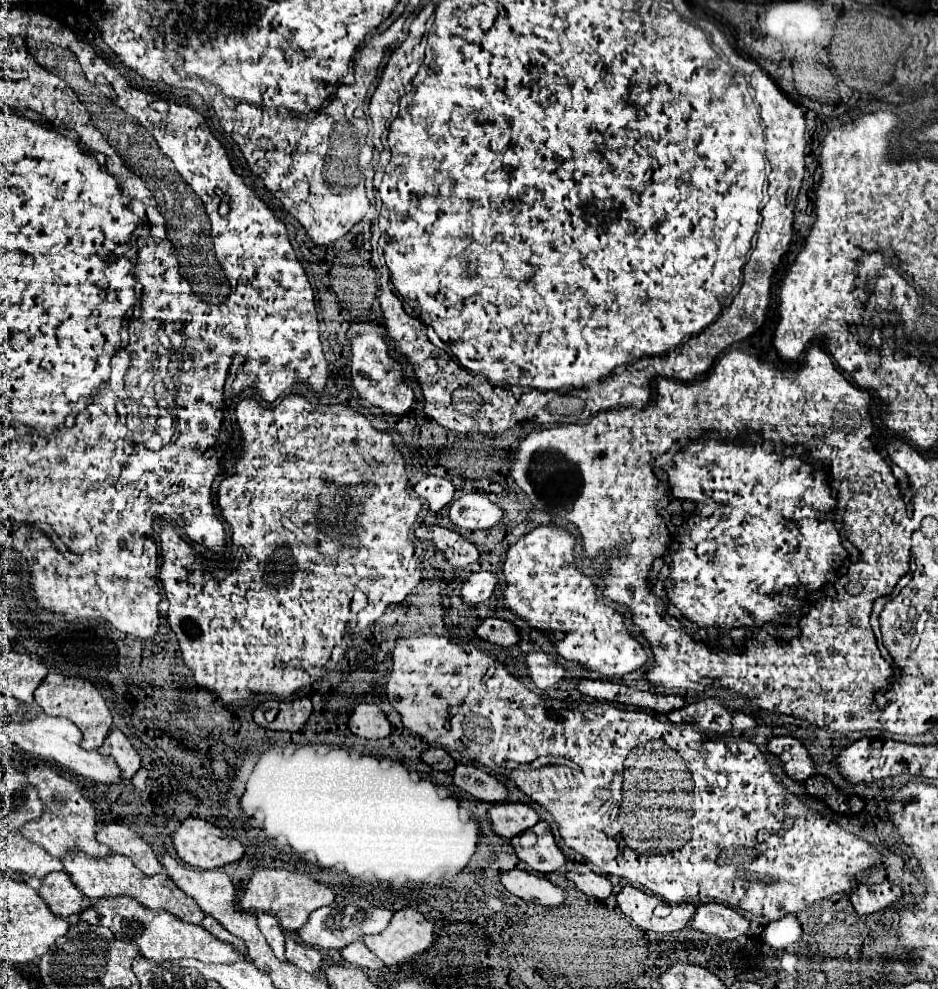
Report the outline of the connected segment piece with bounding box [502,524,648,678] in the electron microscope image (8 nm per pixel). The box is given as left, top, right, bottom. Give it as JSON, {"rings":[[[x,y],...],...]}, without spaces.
{"rings":[[[540,524],[538,528],[530,530],[524,538],[520,538],[514,546],[510,546],[502,568],[506,580],[504,606],[516,612],[518,616],[526,618],[532,628],[548,630],[560,656],[564,656],[566,660],[576,660],[578,664],[600,672],[604,678],[626,676],[634,670],[640,670],[648,662],[646,648],[628,632],[624,614],[614,612],[610,606],[598,600],[596,596],[598,586],[592,576],[584,576],[584,572],[576,566],[574,548],[576,536],[568,528],[558,524]]]}

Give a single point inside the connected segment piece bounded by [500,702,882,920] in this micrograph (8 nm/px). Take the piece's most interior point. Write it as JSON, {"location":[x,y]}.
{"location":[659,803]}

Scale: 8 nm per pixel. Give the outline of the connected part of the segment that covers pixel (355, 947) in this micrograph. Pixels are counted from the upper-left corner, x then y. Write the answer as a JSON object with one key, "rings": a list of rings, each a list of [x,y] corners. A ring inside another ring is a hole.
{"rings":[[[356,940],[356,942],[352,942],[350,946],[342,948],[342,958],[344,958],[348,964],[356,966],[356,968],[376,970],[376,968],[382,968],[382,966],[384,966],[384,962],[382,962],[376,954],[372,954],[362,940]]]}

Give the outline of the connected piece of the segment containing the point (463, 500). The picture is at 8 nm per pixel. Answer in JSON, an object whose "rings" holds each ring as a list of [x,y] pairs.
{"rings":[[[468,492],[452,500],[448,516],[458,528],[486,530],[502,520],[502,510],[488,498],[486,492]]]}

